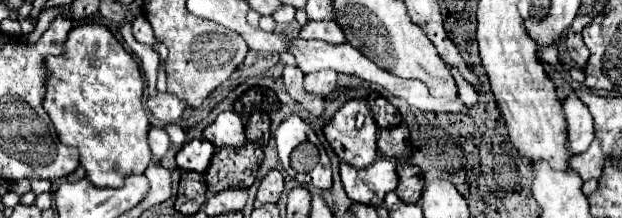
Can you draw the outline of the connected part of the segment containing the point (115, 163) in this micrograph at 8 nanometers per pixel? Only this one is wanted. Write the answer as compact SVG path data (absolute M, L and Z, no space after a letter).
M81 24L69 32L65 52L61 56L49 56L47 66L51 68L51 76L45 82L47 94L43 108L55 124L59 140L79 150L79 162L87 172L87 180L97 188L119 188L127 176L143 174L153 158L147 144L149 118L143 108L145 82L137 62L123 44L101 24Z

